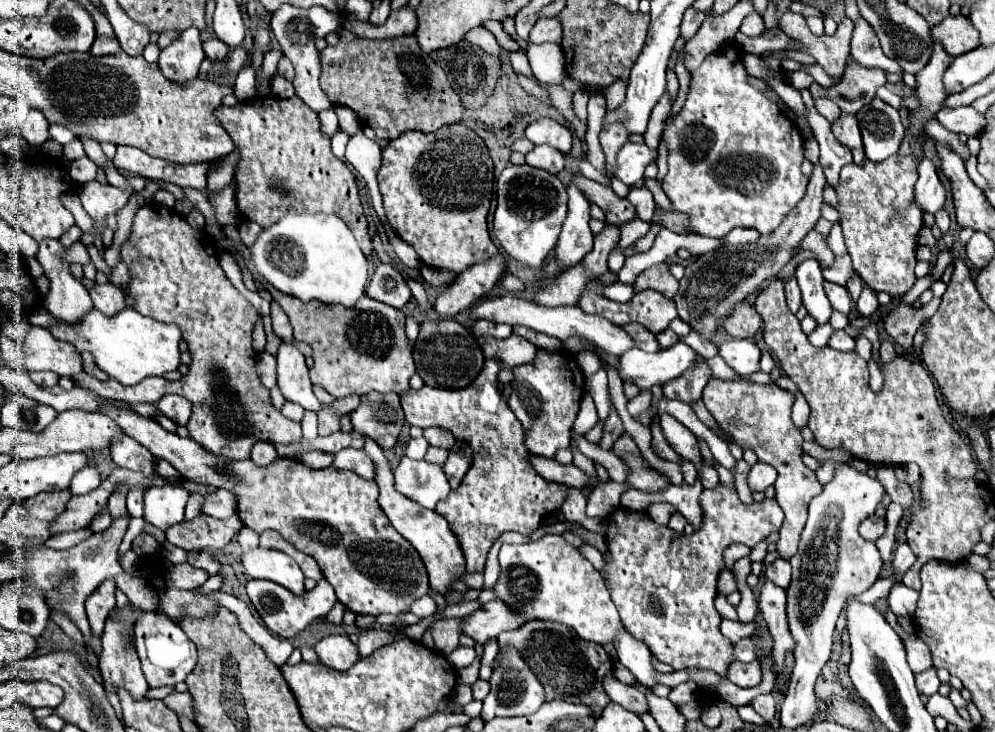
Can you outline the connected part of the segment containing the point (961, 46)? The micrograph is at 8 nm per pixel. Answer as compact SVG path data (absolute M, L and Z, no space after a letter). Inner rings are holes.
M947 16L937 26L931 26L933 42L941 44L949 56L965 54L979 46L979 36L975 28L971 28L969 18L965 16Z

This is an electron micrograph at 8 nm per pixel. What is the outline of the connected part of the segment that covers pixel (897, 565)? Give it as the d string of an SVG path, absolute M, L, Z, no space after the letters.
M907 543L901 544L897 550L895 550L895 558L893 558L893 568L895 568L895 576L897 576L897 582L901 582L901 576L905 574L907 568L911 568L915 564L917 556L913 554L913 550L909 548Z

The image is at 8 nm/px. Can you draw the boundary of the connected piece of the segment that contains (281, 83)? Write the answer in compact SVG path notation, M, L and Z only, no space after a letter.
M275 74L273 82L271 82L272 95L279 99L291 98L295 95L292 82L283 78L280 74Z

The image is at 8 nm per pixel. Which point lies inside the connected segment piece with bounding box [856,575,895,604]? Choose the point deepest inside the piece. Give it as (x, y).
(881, 588)

